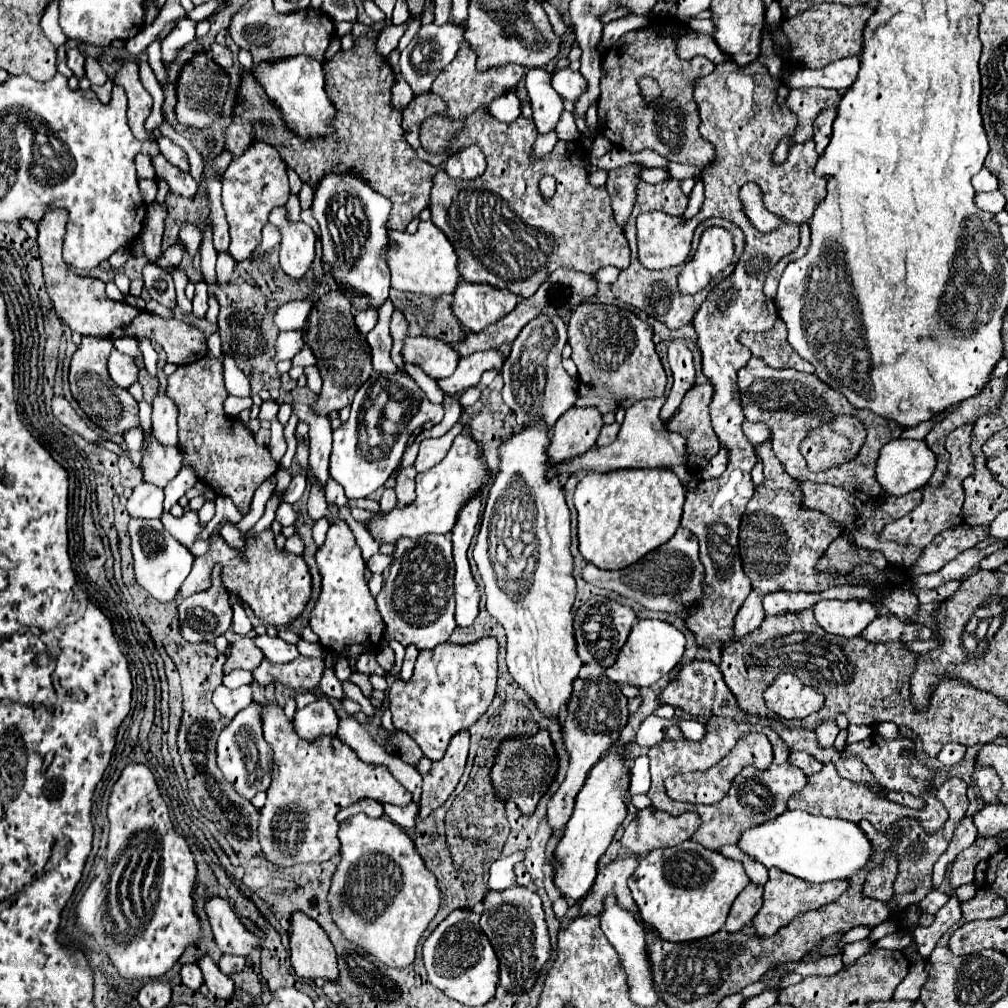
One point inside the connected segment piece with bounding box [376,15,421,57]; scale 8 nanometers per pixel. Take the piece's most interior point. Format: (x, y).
(388, 39)

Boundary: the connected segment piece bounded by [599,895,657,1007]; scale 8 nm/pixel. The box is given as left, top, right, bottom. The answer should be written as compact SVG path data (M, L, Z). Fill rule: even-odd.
M607 895L605 897L605 905L603 905L603 913L599 915L599 921L601 921L601 929L605 933L605 937L611 941L611 945L617 949L619 957L621 957L621 965L623 969L627 971L629 975L629 993L631 993L631 999L637 1003L637 1005L655 1005L657 1001L657 991L655 991L655 983L651 979L651 965L649 965L649 959L647 959L647 953L645 953L645 931L643 927L637 923L637 919L627 911L623 909L615 897Z

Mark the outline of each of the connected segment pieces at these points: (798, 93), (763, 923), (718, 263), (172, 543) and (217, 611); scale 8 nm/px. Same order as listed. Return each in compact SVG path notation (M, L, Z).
M791 89L787 105L799 117L793 141L809 141L813 137L813 121L817 119L817 115L827 107L835 107L839 103L839 97L841 95L835 93L835 89Z
M771 869L769 871L769 881L765 883L765 895L763 895L763 907L761 911L755 915L753 919L753 927L757 931L759 937L771 937L779 928L791 922L799 913L803 911L813 911L820 906L829 904L841 893L845 893L847 883L845 881L829 881L829 883L821 883L821 885L813 885L807 883L803 879L791 877L789 873L783 873L779 869Z
M709 227L691 261L685 263L679 273L679 289L681 293L697 293L705 285L711 283L715 275L719 275L733 259L733 243L731 235L721 227Z
M131 519L129 523L129 537L131 537L131 551L133 551L133 565L135 565L135 581L157 601L167 603L171 601L185 577L191 571L193 555L187 547L175 541L167 529L163 529L161 521L155 519Z
M215 565L213 587L181 599L177 605L181 637L189 643L213 643L219 635L225 635L231 625L233 611L230 595L223 589L219 579L221 571L221 565Z

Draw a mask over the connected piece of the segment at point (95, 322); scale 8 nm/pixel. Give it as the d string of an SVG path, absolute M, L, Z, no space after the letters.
M61 209L47 211L43 221L39 223L39 259L43 263L43 277L47 293L53 301L53 309L61 321L65 321L71 331L77 331L81 335L95 335L95 337L147 337L163 347L167 353L169 363L185 365L193 359L201 359L207 355L207 339L205 333L193 325L187 325L177 319L161 319L149 311L139 311L127 303L111 301L105 295L105 283L91 277L79 277L75 275L61 257L63 247L63 235L65 235L65 221L67 213Z

